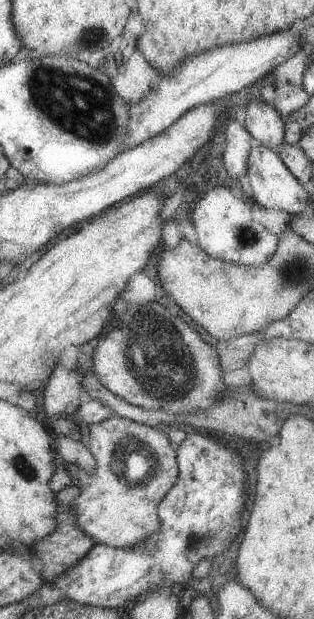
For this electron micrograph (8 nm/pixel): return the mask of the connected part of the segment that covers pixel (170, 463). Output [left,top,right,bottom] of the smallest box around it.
[64,414,178,549]

